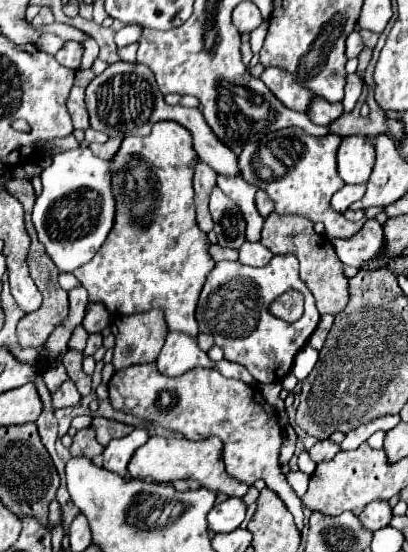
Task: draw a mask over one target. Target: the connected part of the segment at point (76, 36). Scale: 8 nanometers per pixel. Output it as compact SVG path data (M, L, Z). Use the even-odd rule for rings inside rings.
M56 22L50 24L50 26L42 26L40 32L54 32L56 36L60 36L60 38L64 38L64 40L76 40L76 42L82 42L82 40L88 38L84 32L76 30L74 26L68 26L68 24L56 24Z

